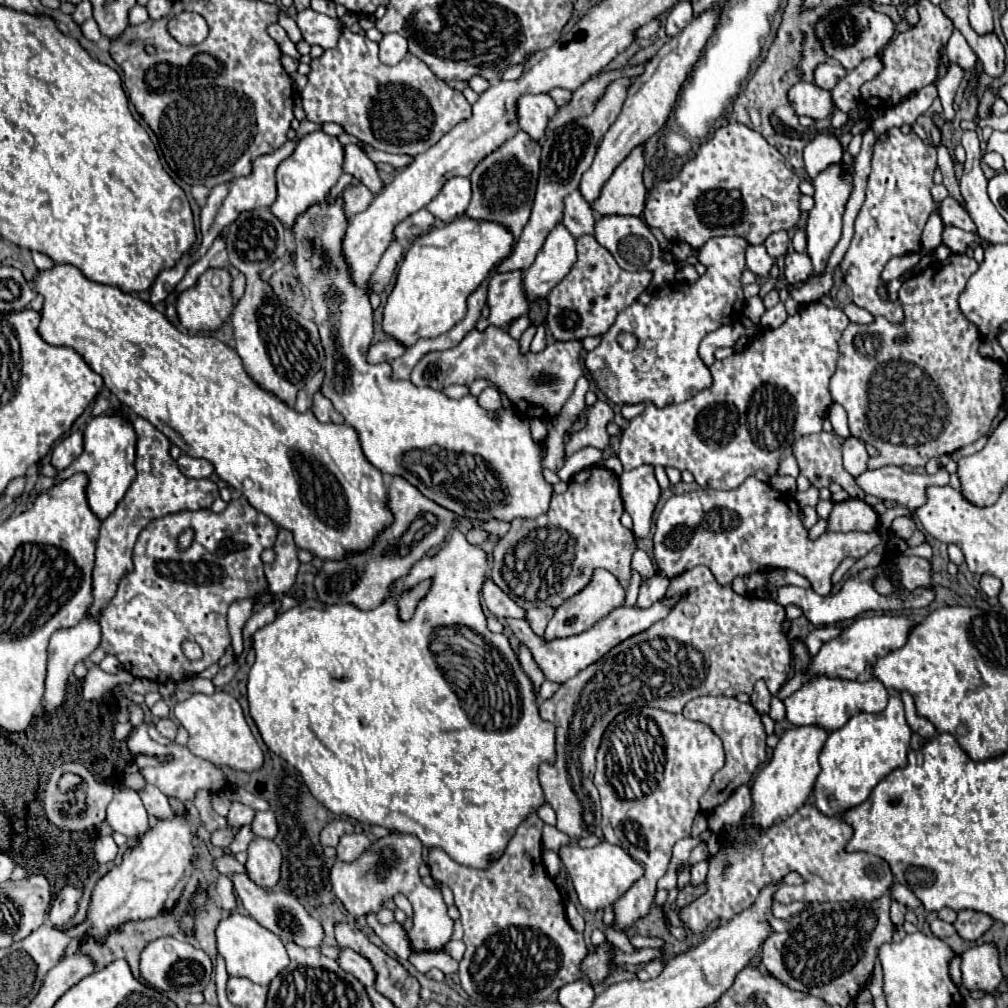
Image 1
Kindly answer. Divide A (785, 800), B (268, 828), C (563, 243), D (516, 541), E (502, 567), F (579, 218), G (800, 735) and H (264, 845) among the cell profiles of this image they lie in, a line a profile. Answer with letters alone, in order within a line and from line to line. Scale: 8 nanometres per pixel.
A G
B
C
D E
F
H

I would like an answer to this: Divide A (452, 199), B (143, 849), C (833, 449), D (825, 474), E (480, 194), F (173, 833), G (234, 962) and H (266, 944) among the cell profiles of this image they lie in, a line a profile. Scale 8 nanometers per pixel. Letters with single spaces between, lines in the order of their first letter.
A
B F
C D
E
G H

